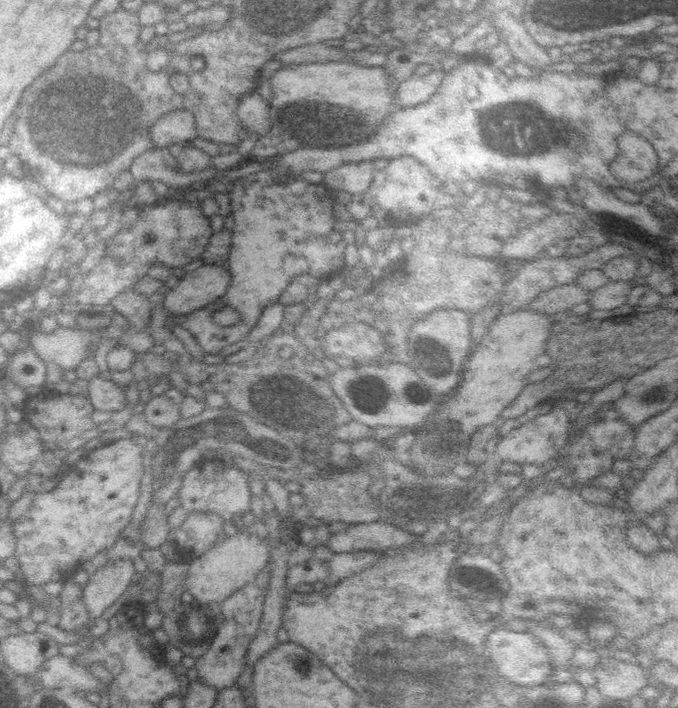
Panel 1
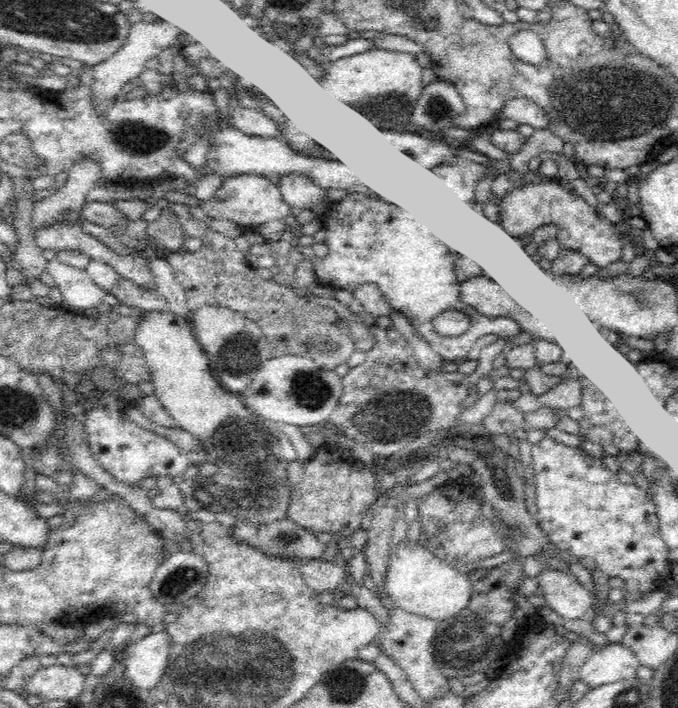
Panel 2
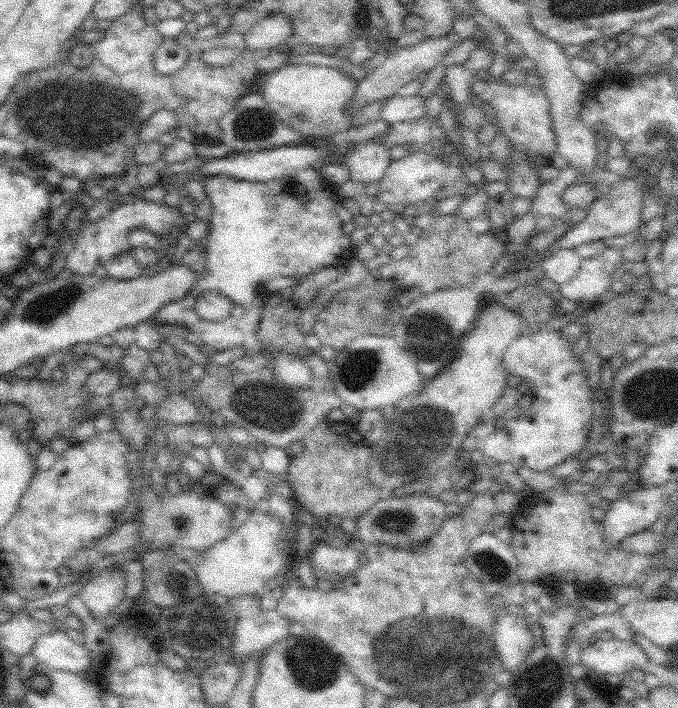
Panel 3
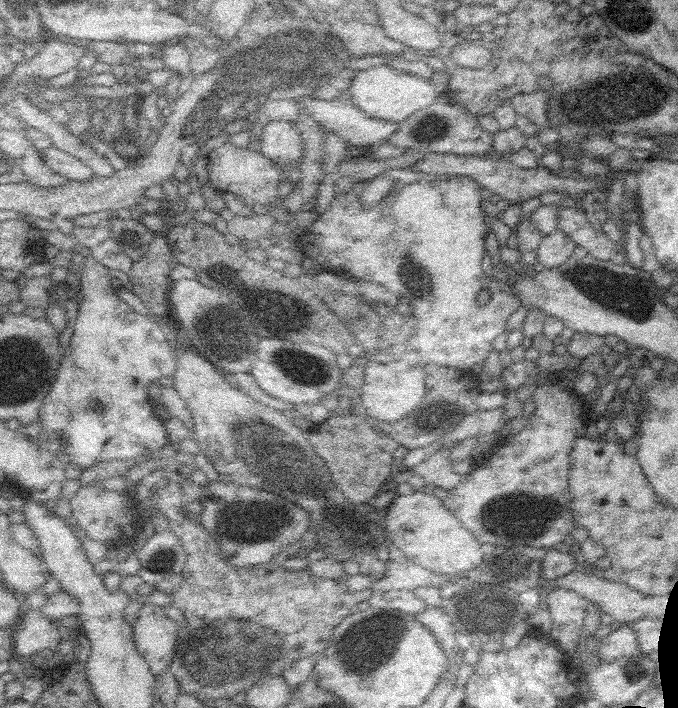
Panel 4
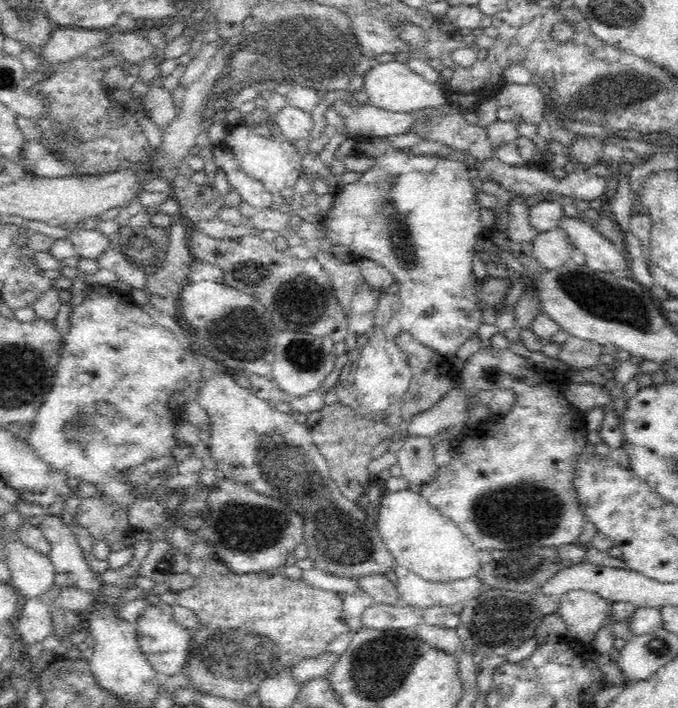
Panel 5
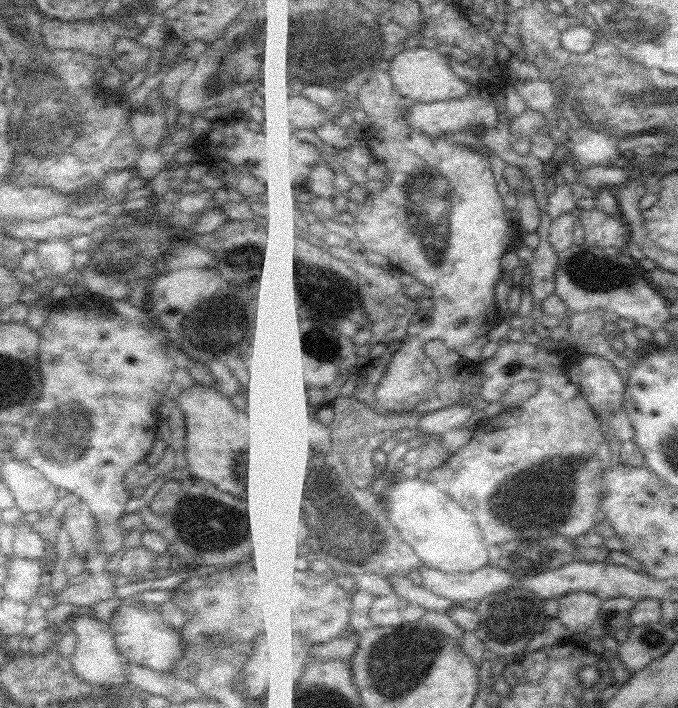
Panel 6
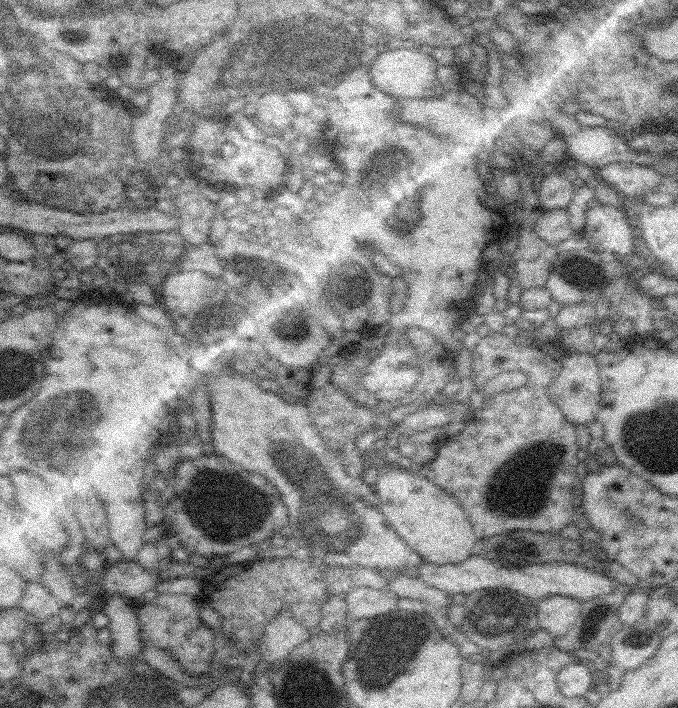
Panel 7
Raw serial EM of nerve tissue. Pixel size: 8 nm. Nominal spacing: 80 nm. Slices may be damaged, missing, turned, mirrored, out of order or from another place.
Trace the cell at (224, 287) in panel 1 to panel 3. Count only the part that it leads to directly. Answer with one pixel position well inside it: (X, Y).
(49, 318)

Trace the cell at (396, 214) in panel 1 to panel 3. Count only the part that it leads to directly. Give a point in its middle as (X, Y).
(417, 177)

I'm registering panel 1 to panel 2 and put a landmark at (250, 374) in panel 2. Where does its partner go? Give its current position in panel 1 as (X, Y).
(428, 374)

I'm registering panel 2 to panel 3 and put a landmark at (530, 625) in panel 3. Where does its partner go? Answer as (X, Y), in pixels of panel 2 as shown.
(129, 644)

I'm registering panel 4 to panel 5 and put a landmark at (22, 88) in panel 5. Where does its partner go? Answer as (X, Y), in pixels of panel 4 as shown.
(21, 93)

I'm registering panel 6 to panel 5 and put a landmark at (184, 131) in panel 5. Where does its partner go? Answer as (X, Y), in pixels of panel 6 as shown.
(172, 133)

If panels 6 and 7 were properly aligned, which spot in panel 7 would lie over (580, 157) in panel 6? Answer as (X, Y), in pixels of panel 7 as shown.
(580, 156)

